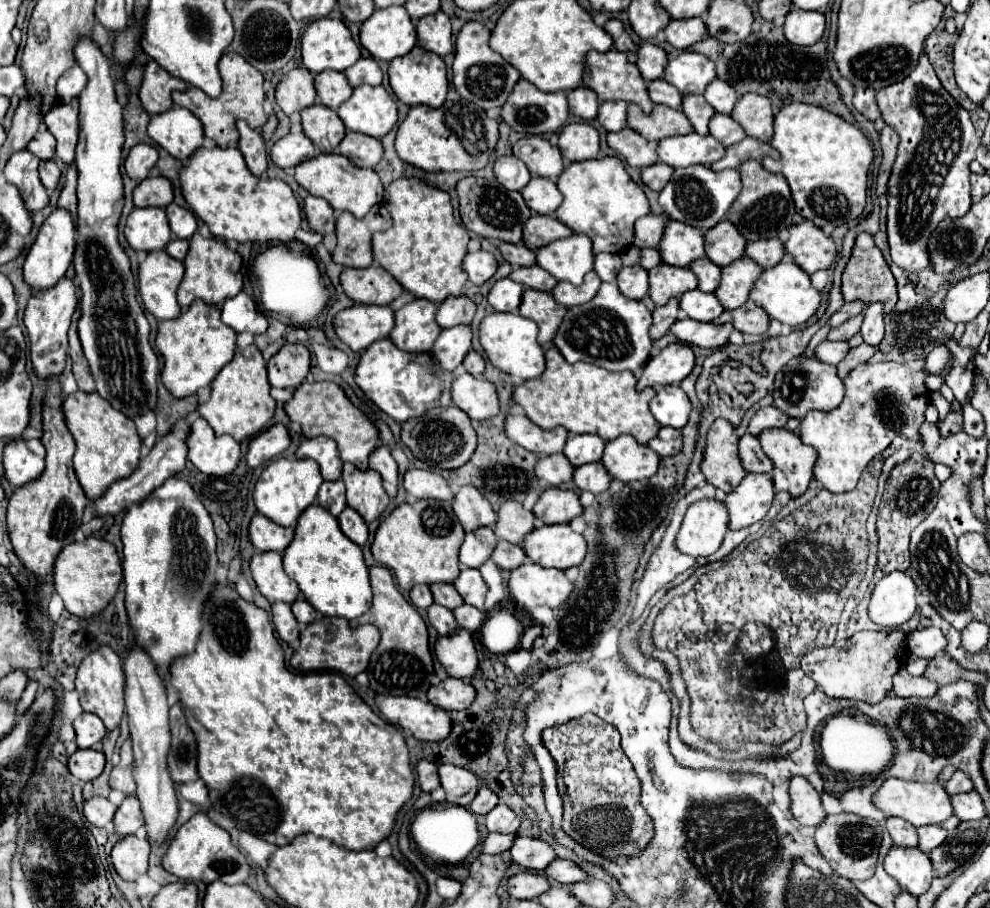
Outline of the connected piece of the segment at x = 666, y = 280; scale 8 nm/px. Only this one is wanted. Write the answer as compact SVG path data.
M660 263L650 273L650 299L656 305L664 305L670 297L680 297L686 291L698 287L696 275L686 267L670 267Z

